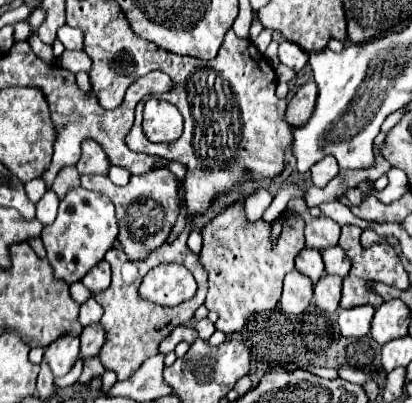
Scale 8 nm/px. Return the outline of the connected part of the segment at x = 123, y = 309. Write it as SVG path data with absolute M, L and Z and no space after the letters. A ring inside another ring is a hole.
M188 223L184 235L180 235L174 243L164 243L160 249L156 249L156 253L152 253L152 257L146 257L144 261L130 261L120 247L114 247L104 257L112 265L112 283L110 283L110 287L106 291L94 293L94 299L104 309L104 315L102 315L100 323L102 323L104 331L106 331L106 343L102 345L98 357L100 357L100 361L104 363L106 369L112 369L112 371L118 373L120 381L132 377L148 357L154 357L158 353L160 341L164 337L168 337L174 327L178 327L180 323L186 323L194 315L194 311L204 303L206 289L208 289L206 273L204 273L204 269L200 269L198 255L190 253L188 247L186 247L186 239L188 239L190 231L192 231L192 225ZM160 263L180 263L188 271L192 271L192 275L194 275L194 279L198 283L198 291L190 301L184 301L184 303L168 309L168 307L152 305L150 301L140 299L138 285L140 285L142 277L152 267L156 267Z

